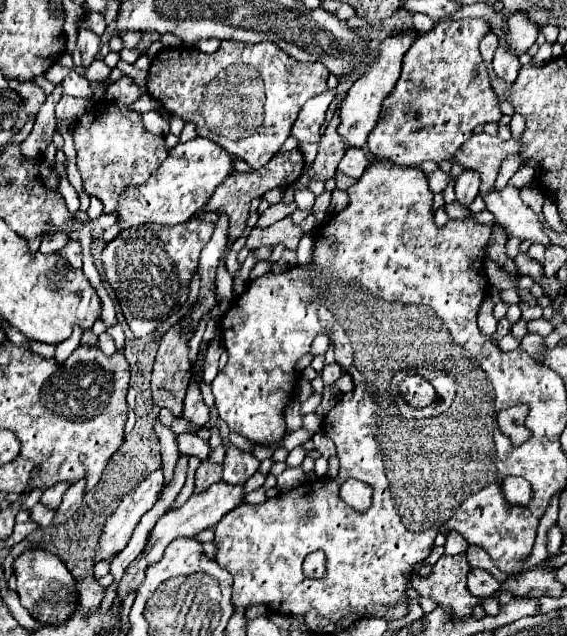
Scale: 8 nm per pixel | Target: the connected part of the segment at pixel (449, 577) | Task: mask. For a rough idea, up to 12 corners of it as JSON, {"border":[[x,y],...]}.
{"border":[[466,553],[440,557],[428,577],[412,577],[422,597],[454,619],[482,603],[466,587]]}

